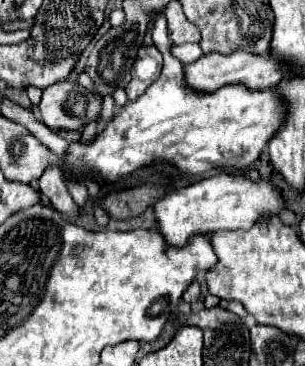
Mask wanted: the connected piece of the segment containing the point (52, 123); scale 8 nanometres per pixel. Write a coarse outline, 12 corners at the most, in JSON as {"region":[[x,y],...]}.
{"region":[[77,83],[43,89],[51,129],[81,129],[101,117],[103,97]]}

